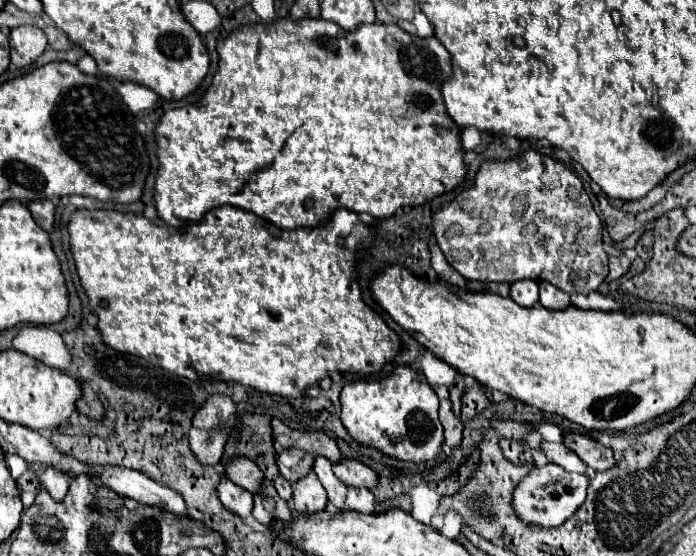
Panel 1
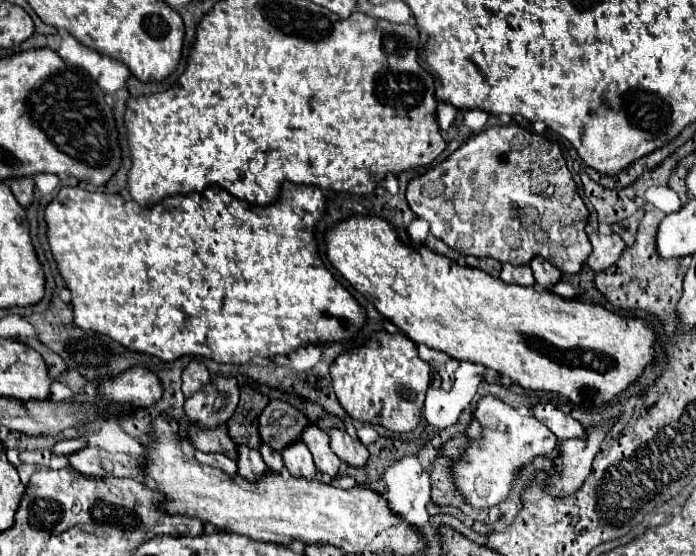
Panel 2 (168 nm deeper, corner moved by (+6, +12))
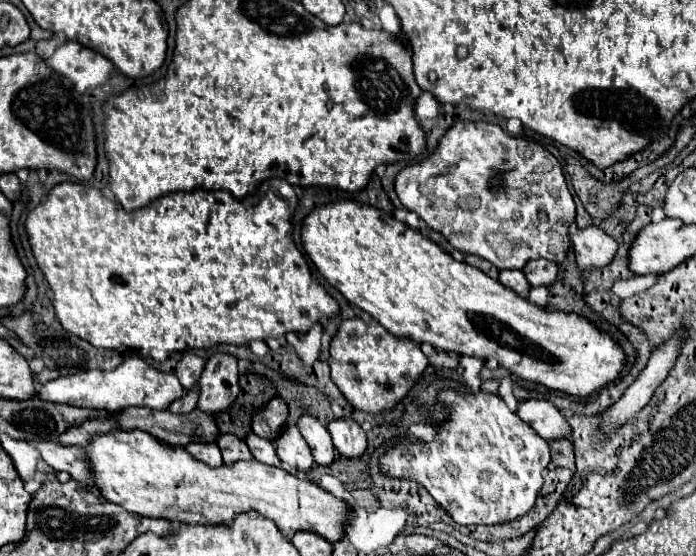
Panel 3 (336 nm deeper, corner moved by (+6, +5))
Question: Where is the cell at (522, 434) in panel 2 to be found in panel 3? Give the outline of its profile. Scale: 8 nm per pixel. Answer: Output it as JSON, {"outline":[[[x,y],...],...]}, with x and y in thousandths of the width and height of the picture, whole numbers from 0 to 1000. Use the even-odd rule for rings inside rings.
{"outline":[[[638,700],[632,718],[647,728],[644,754],[635,761],[632,786],[618,797],[578,797],[546,822],[546,844],[560,858],[592,862],[615,879],[615,887],[638,912],[658,944],[707,944],[736,937],[756,926],[782,869],[779,847],[790,833],[790,800],[759,761],[736,743],[721,714],[690,703],[687,710]]]}

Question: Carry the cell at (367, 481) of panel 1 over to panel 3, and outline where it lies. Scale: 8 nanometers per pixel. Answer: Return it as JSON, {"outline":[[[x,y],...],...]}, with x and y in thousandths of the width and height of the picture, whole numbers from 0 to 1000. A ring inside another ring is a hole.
{"outline":[[[480,754],[471,761],[471,775],[477,782],[477,797],[480,797],[486,818],[500,822],[500,826],[511,826],[511,822],[523,818],[529,793],[526,793],[523,772],[511,757]]]}

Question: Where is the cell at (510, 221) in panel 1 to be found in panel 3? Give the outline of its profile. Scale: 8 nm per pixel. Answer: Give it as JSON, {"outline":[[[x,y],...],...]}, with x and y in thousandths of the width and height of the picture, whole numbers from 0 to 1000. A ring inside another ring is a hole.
{"outline":[[[695,218],[655,221],[612,290],[589,297],[569,315],[569,347],[578,369],[601,383],[618,415],[629,415],[658,451],[695,462],[716,484],[750,484],[761,466],[813,469],[819,448],[816,405],[828,401],[828,369],[807,300],[779,261],[736,246],[716,225]]]}

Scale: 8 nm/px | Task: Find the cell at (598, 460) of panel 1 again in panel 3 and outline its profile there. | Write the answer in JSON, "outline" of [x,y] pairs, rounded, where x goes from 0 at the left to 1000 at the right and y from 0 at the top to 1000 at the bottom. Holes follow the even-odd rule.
{"outline":[[[753,721],[750,728],[744,728],[741,743],[784,793],[802,793],[822,782],[813,750],[790,721]]]}

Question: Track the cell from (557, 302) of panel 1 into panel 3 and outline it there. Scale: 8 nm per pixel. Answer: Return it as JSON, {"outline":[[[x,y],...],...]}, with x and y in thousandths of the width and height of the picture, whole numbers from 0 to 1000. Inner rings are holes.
{"outline":[[[784,466],[761,469],[761,473],[756,473],[756,480],[750,487],[756,491],[764,516],[779,516],[779,513],[790,516],[802,498],[802,477],[784,469]]]}

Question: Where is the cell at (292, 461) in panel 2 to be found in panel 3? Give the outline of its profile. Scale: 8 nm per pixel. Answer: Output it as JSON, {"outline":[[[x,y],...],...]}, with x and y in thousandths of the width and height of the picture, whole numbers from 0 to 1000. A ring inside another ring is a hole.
{"outline":[[[411,768],[411,775],[405,775],[402,790],[397,793],[397,815],[399,815],[402,829],[414,833],[417,840],[422,840],[434,851],[440,851],[445,844],[445,836],[451,833],[448,815],[425,768]]]}

